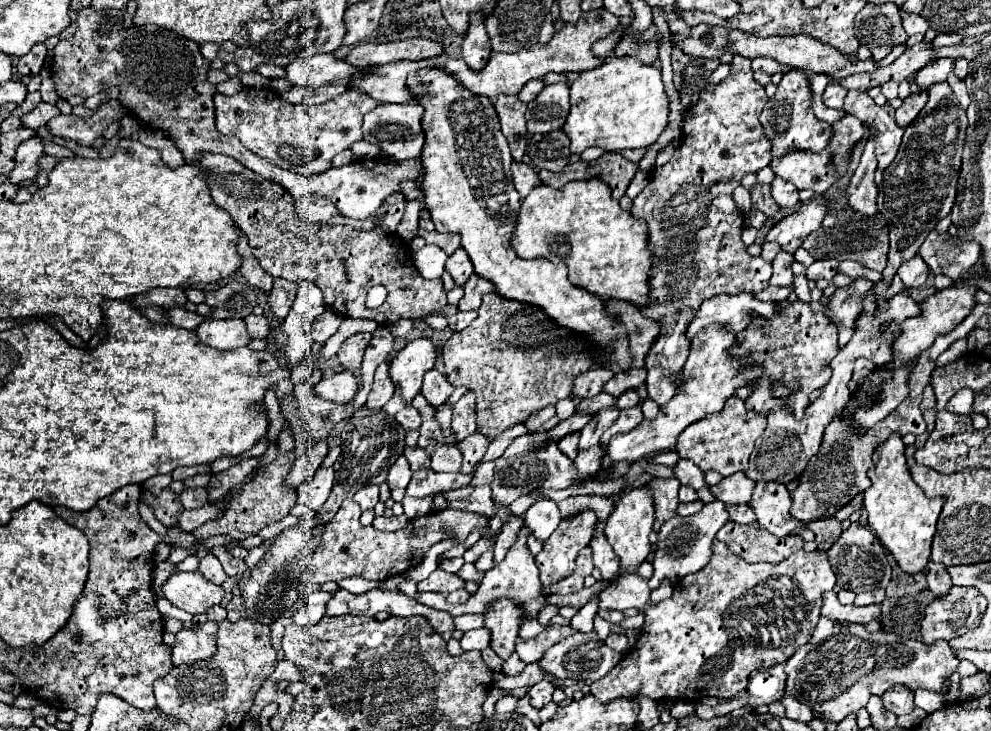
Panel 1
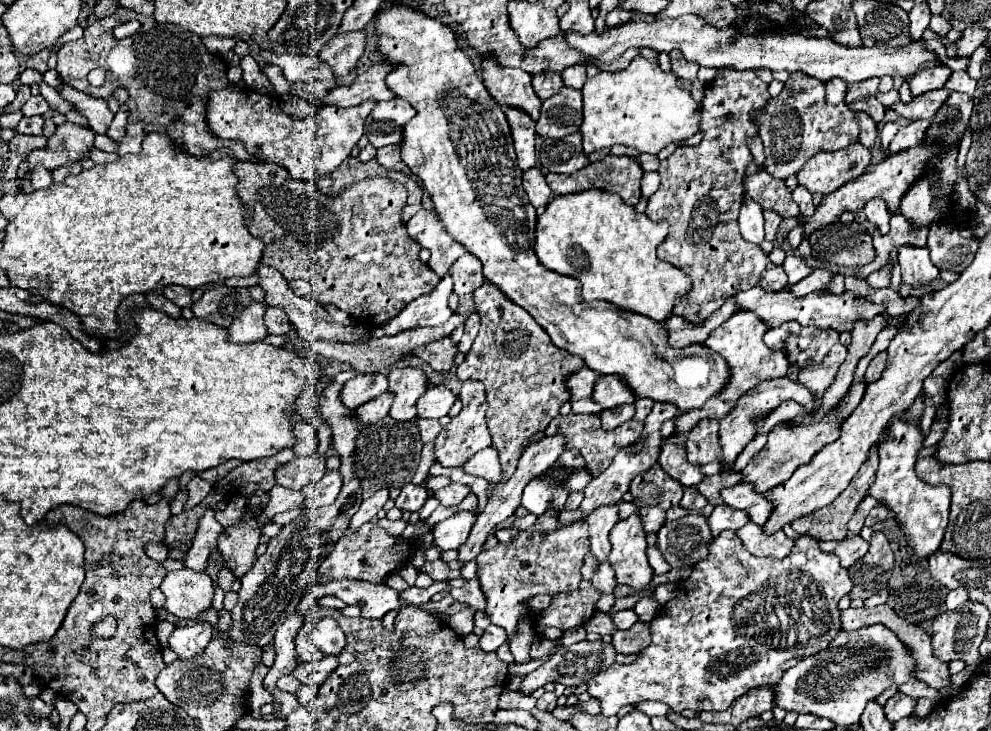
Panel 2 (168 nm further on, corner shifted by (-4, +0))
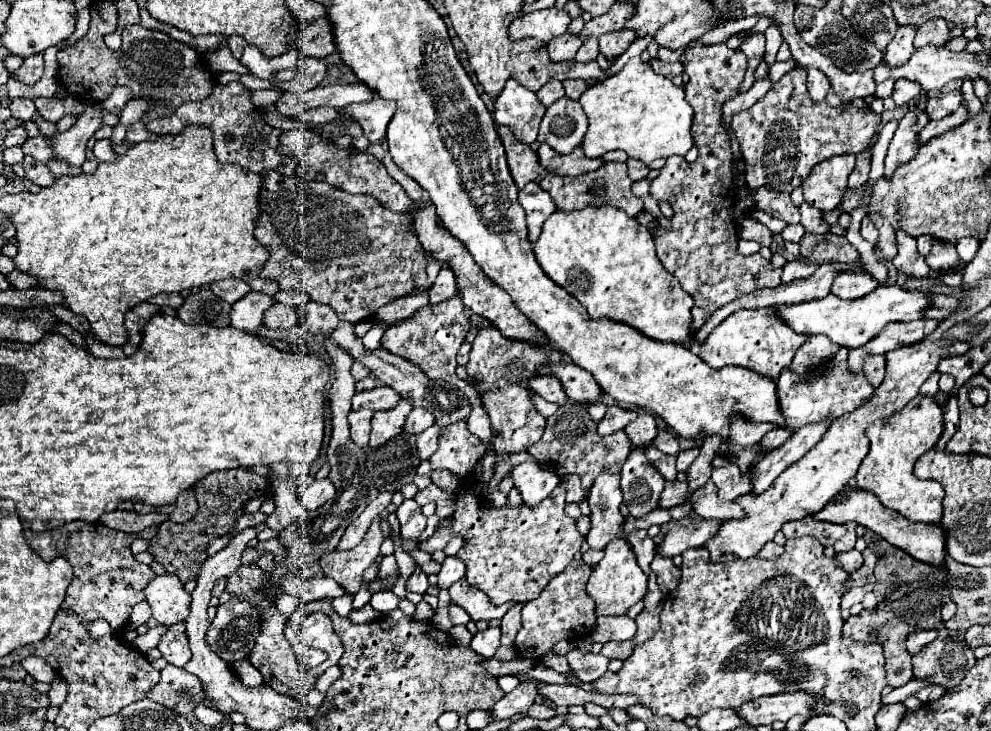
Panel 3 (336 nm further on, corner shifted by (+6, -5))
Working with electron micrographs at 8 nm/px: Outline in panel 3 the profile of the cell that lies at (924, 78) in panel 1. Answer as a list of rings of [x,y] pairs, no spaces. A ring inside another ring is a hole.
[[[898,79],[896,81],[896,87],[894,87],[894,93],[892,93],[892,99],[898,107],[906,105],[908,101],[916,99],[920,95],[920,85],[914,83],[914,81],[908,81],[908,79]]]

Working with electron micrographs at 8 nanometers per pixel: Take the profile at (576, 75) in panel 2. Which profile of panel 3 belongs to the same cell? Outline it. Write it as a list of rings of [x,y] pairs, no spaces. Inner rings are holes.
[[[580,79],[578,81],[564,81],[564,89],[570,99],[578,99],[588,89],[588,85],[586,85],[586,81],[580,81]]]

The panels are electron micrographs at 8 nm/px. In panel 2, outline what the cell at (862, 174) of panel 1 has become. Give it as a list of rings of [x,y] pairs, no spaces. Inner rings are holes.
[[[878,198],[868,200],[868,204],[864,206],[864,214],[874,226],[880,228],[882,234],[888,234],[888,230],[890,230],[890,224],[888,224],[890,222],[890,212],[888,212],[884,200],[878,200]]]

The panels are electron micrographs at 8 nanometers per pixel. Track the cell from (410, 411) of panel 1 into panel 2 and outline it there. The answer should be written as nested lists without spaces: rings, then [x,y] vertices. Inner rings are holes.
[[[416,418],[416,426],[418,426],[418,430],[420,430],[420,440],[422,440],[424,444],[426,444],[426,442],[432,442],[432,440],[438,436],[438,432],[442,430],[438,420],[420,420],[420,418]]]

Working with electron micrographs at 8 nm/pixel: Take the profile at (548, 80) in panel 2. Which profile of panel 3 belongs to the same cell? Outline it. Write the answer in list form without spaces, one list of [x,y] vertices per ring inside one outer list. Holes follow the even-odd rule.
[[[550,79],[538,93],[538,99],[540,99],[540,103],[542,105],[552,105],[554,101],[558,101],[560,97],[564,97],[564,87],[562,87],[562,83],[560,81],[556,81],[556,79]]]

